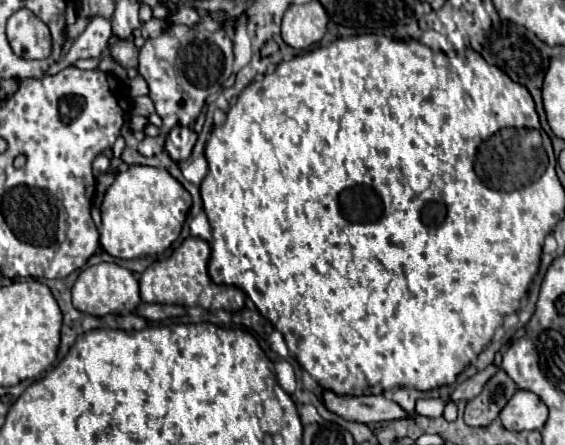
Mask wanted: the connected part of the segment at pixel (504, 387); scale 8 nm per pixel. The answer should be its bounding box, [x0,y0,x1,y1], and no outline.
[463,369,517,427]

